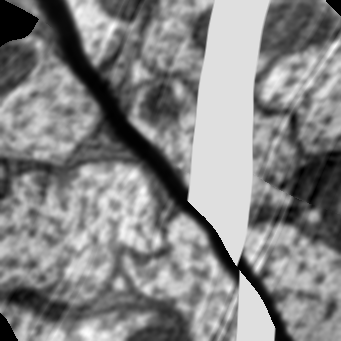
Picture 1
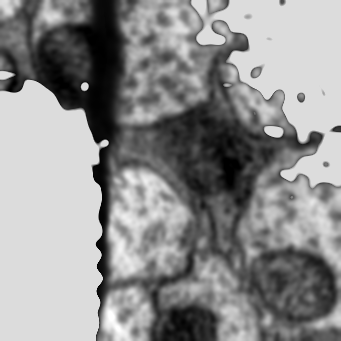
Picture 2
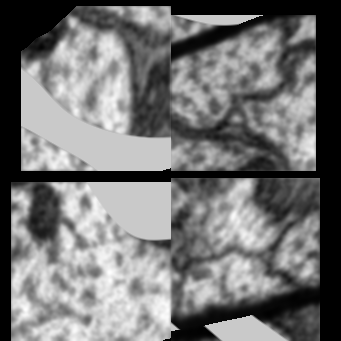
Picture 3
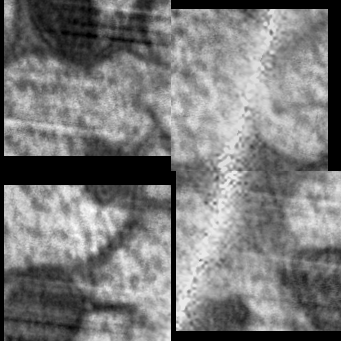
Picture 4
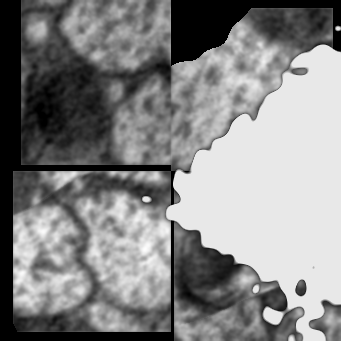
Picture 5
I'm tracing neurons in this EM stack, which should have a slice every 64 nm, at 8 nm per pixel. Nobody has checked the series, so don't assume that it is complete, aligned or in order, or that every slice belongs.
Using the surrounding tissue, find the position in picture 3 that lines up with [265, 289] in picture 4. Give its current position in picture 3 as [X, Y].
[229, 185]

